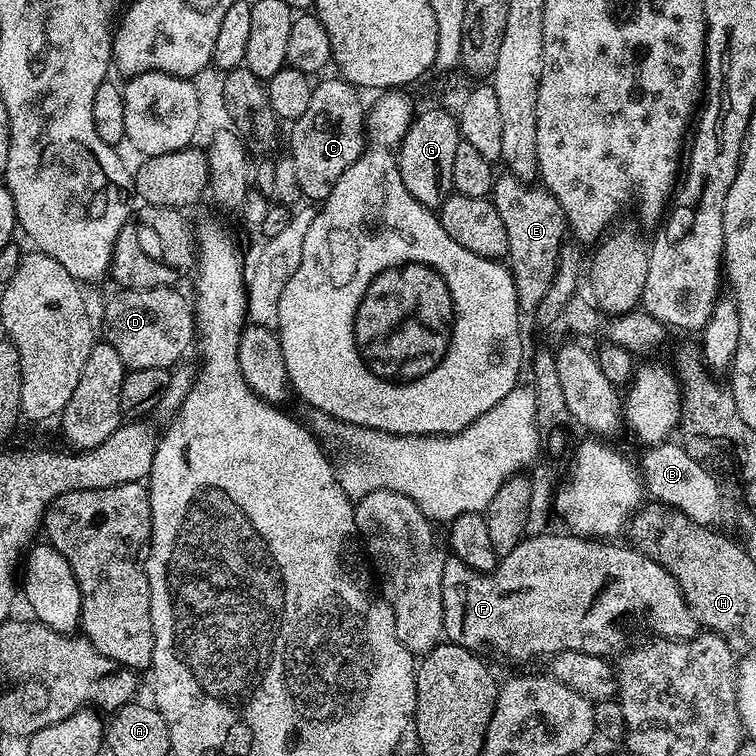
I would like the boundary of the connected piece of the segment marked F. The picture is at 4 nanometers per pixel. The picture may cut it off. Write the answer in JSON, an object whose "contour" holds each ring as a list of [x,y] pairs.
{"contour":[[[547,530],[541,532],[540,535],[525,536],[521,544],[514,546],[514,550],[510,550],[510,554],[502,557],[493,572],[475,572],[470,570],[470,566],[463,564],[461,560],[455,558],[445,559],[444,569],[442,570],[442,618],[444,619],[445,637],[451,643],[463,648],[473,650],[489,648],[492,652],[501,652],[506,659],[513,660],[516,664],[528,664],[531,660],[540,660],[543,656],[551,658],[563,652],[581,652],[582,654],[594,654],[605,658],[611,657],[611,652],[617,651],[616,653],[619,653],[621,651],[620,643],[624,640],[624,628],[620,624],[626,623],[627,620],[645,620],[648,623],[649,630],[656,632],[652,634],[655,634],[661,640],[691,640],[693,636],[697,635],[698,625],[696,619],[692,611],[688,609],[680,584],[661,564],[644,555],[639,548],[629,546],[627,543],[625,543],[626,545],[616,544],[620,542],[605,542],[565,534],[563,531],[560,532]]]}

